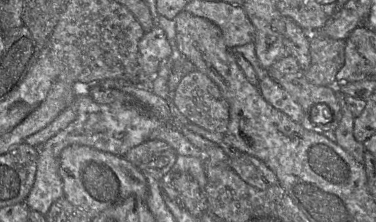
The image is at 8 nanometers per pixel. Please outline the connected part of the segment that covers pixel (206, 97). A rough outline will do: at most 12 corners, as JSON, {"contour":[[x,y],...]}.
{"contour":[[196,69],[172,102],[189,122],[227,132],[228,103]]}

